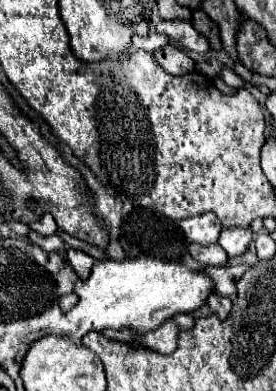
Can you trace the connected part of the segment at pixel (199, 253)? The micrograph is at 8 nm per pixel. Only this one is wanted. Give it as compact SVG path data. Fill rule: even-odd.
M190 244L188 250L194 256L194 260L200 262L202 268L206 268L206 266L222 266L228 260L228 254L220 244L208 244L208 246Z

